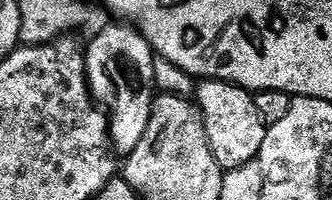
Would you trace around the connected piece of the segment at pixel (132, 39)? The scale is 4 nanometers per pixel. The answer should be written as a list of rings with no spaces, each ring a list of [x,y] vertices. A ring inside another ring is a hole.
[[[133,25],[105,27],[85,47],[85,81],[96,106],[109,116],[111,147],[127,157],[143,141],[155,98],[155,56],[153,46]]]

